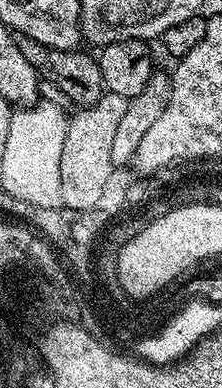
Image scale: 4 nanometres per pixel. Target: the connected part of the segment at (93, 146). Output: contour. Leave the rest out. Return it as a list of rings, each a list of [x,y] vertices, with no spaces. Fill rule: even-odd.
[[[105,93],[102,94],[99,101],[95,101],[95,105],[80,108],[76,112],[77,116],[72,116],[69,119],[67,137],[63,141],[63,157],[59,157],[59,178],[64,184],[65,199],[68,199],[69,204],[73,204],[73,207],[88,208],[98,196],[107,195],[107,191],[101,188],[101,183],[109,187],[113,179],[112,175],[115,173],[115,166],[112,161],[112,142],[119,121],[123,118],[126,102],[127,100],[123,97]]]

